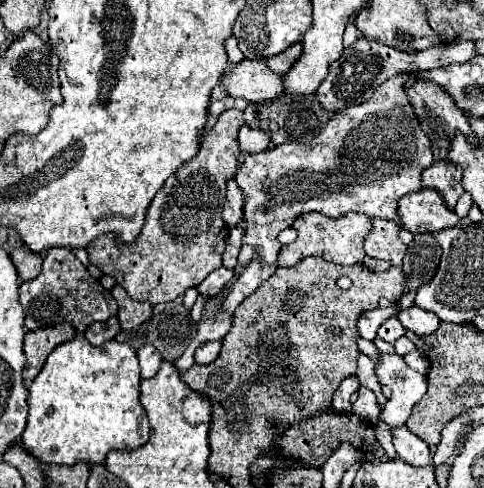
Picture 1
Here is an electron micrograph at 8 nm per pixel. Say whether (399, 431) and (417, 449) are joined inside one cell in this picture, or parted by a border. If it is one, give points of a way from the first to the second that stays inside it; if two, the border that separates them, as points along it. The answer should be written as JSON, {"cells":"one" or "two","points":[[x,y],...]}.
{"cells":"one","points":[[410,439]]}

